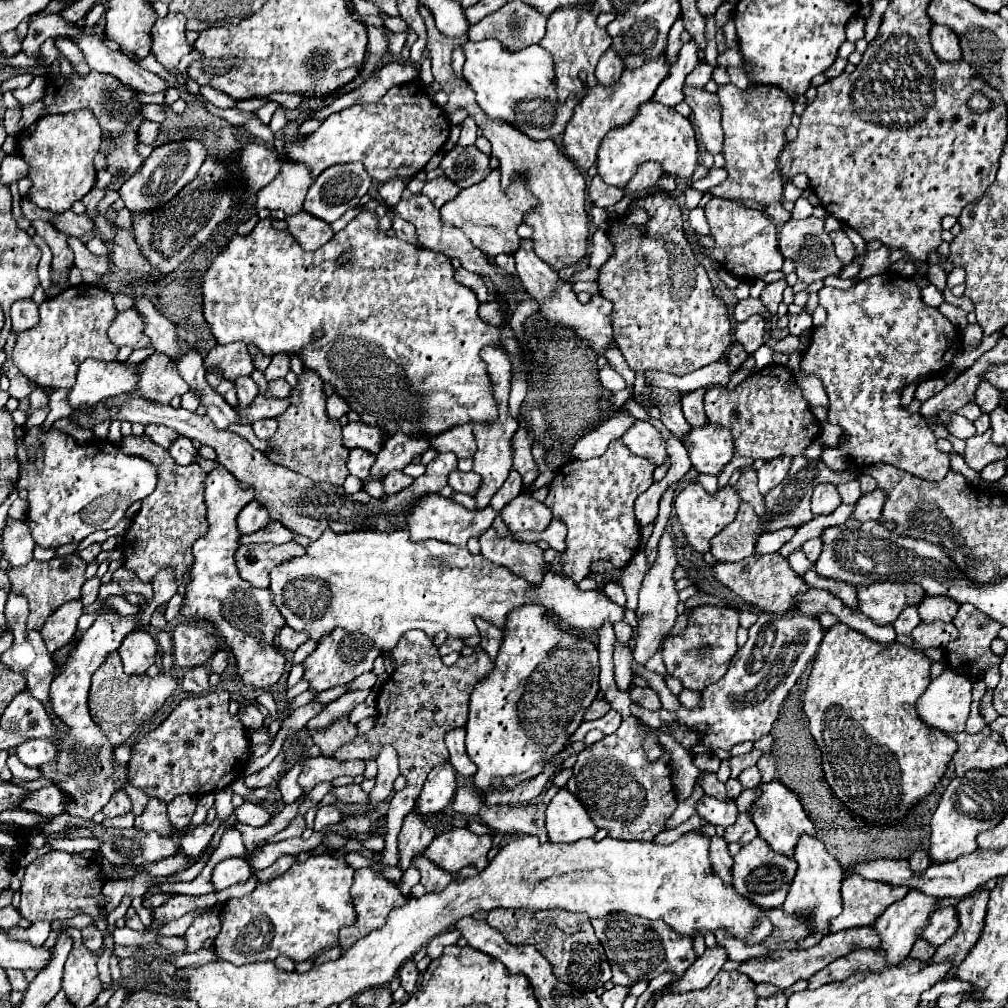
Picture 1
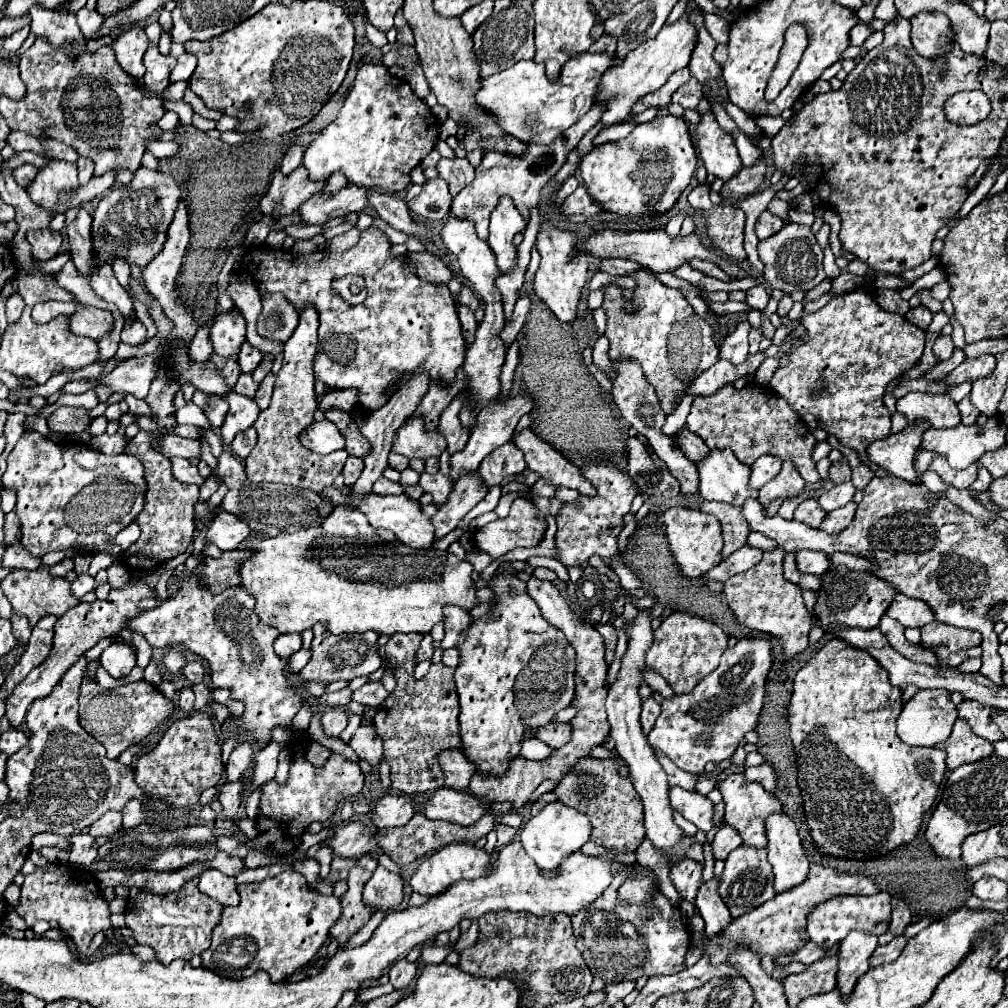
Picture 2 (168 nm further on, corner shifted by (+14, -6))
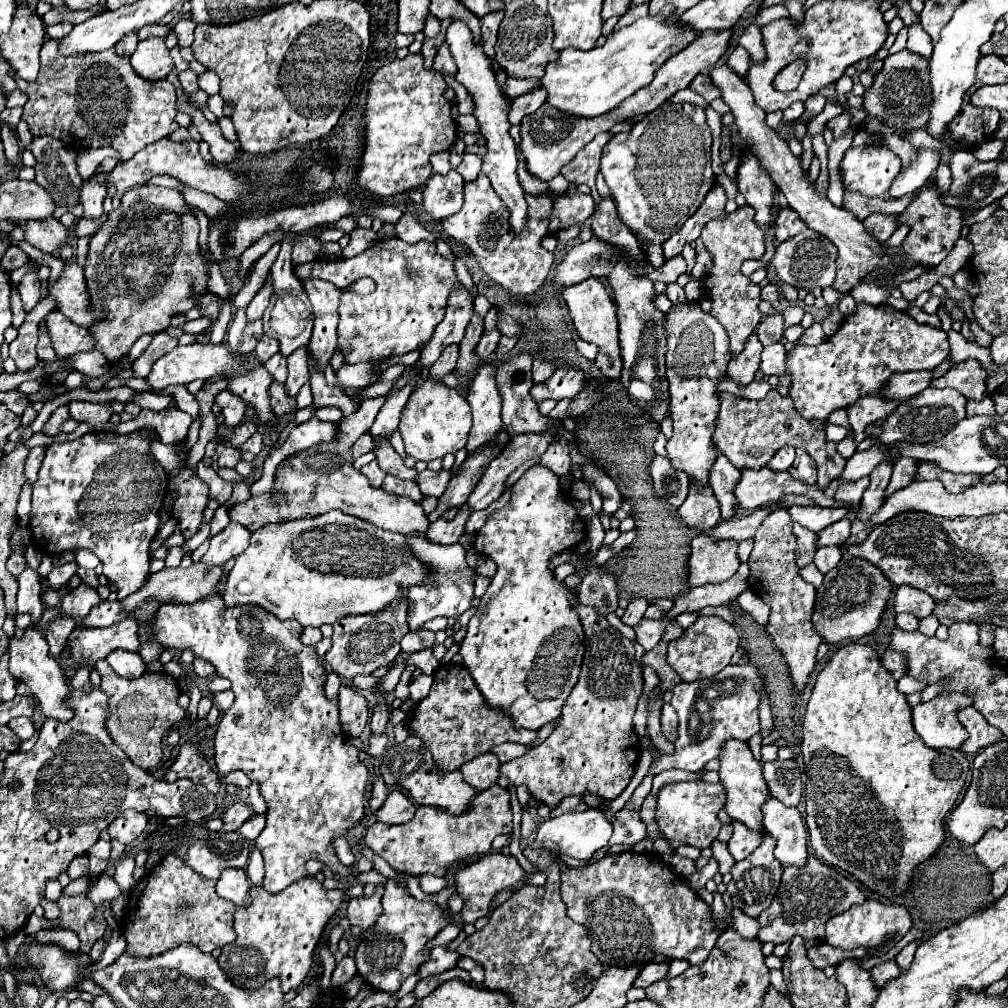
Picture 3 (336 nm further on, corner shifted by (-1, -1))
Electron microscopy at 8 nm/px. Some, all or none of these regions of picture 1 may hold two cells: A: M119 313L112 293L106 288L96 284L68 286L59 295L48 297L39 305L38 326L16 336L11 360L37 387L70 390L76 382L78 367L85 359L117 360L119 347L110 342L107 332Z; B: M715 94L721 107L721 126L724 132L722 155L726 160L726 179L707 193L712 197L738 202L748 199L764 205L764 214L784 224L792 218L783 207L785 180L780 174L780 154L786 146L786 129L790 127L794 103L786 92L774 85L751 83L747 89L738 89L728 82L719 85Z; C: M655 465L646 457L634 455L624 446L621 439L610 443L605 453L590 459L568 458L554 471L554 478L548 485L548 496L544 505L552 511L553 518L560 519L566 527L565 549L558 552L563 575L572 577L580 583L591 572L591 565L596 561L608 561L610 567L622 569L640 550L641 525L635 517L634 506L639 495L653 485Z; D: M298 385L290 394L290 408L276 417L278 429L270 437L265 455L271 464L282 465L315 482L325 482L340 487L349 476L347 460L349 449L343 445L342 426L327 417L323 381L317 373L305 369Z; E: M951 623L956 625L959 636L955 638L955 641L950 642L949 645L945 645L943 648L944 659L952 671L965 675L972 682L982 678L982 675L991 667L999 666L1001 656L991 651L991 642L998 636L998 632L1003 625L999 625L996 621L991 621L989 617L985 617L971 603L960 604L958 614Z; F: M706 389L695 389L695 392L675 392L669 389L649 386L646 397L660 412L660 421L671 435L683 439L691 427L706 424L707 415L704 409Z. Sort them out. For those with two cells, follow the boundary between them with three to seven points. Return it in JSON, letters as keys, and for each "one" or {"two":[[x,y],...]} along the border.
{"A":"one","B":"one","C":"one","D":"one","E":"one","F":{"two":[[680,392],[679,402],[683,417],[691,426]]}}

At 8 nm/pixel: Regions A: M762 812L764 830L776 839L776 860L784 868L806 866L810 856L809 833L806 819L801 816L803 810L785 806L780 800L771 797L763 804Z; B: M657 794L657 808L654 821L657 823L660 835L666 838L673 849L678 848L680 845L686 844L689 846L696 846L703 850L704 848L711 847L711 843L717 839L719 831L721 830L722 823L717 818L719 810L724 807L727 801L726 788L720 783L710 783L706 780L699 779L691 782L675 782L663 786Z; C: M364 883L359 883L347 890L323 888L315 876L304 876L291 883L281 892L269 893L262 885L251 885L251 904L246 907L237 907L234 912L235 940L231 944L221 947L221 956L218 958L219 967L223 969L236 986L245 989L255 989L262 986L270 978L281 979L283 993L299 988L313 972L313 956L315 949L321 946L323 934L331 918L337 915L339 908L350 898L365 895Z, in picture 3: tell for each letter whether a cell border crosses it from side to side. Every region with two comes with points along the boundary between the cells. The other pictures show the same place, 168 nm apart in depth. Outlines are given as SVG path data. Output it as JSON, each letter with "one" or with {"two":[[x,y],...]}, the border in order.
{"A":"one","B":"one","C":"one"}

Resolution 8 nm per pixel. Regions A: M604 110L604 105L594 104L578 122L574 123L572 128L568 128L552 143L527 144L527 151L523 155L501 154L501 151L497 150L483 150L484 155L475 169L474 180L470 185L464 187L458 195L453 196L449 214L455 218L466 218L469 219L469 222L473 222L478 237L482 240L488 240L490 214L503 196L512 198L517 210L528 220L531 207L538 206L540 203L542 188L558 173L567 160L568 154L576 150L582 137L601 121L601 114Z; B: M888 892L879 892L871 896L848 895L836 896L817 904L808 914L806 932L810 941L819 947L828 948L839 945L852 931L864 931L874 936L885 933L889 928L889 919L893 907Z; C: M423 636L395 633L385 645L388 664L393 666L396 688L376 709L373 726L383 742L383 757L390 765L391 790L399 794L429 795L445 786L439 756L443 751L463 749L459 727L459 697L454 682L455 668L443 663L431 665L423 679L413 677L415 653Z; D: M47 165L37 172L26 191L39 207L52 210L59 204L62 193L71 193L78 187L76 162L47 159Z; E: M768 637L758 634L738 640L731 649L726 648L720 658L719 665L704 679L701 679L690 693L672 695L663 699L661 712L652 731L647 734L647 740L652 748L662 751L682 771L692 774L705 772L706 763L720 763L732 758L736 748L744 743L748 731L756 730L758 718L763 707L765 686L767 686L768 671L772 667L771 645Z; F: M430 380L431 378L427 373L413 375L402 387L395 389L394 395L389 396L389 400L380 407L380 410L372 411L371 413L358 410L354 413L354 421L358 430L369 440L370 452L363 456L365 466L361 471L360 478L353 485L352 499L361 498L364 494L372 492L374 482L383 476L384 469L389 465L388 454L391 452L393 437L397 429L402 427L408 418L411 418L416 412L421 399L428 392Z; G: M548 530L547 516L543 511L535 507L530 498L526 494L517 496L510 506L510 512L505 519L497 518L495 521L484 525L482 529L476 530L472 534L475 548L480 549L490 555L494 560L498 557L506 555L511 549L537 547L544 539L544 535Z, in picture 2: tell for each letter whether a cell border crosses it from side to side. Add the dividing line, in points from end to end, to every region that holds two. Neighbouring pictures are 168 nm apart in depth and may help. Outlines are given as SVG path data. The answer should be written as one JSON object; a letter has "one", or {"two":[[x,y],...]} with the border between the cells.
{"A":"one","B":"one","C":"one","D":"one","E":"one","F":"one","G":"one"}

